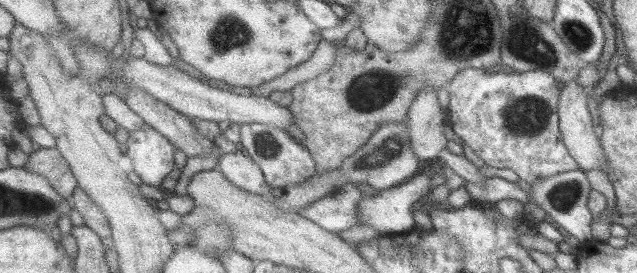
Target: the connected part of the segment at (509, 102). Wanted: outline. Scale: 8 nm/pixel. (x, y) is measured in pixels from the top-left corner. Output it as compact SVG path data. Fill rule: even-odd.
M467 68L457 73L446 90L450 94L451 130L461 137L487 167L511 169L527 183L579 169L562 139L559 126L561 83L546 70L507 74Z

